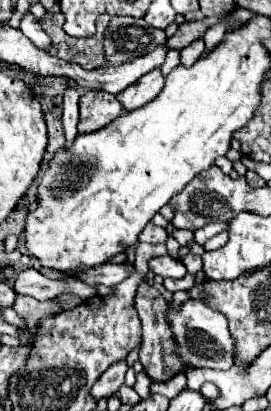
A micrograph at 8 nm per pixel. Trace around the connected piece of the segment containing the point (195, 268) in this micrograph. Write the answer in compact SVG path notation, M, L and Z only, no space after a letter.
M187 254L185 258L181 258L181 262L185 264L187 272L189 274L199 274L203 270L203 262L201 262L201 256L193 256L193 254Z

